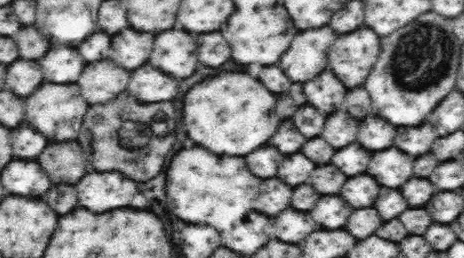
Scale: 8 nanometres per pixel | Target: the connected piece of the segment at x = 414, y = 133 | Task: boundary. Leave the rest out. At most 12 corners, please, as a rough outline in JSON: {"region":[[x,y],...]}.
{"region":[[430,125],[398,127],[394,145],[424,155],[438,139]]}

